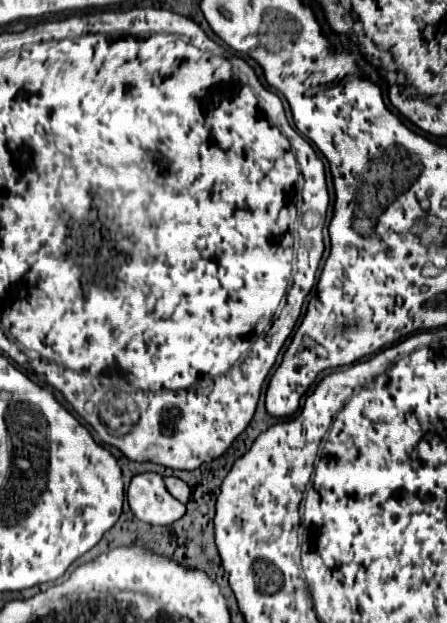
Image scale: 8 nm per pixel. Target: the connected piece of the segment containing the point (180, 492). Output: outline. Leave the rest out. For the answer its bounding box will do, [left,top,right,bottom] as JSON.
[164,476,190,502]

